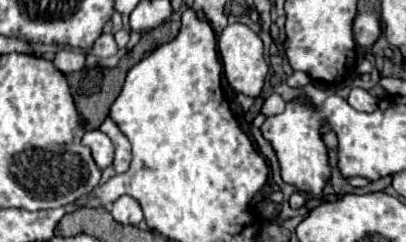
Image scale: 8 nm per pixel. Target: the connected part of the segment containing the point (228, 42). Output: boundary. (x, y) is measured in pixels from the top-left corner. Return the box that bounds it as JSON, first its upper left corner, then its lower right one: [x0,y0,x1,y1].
[219,23,269,97]

